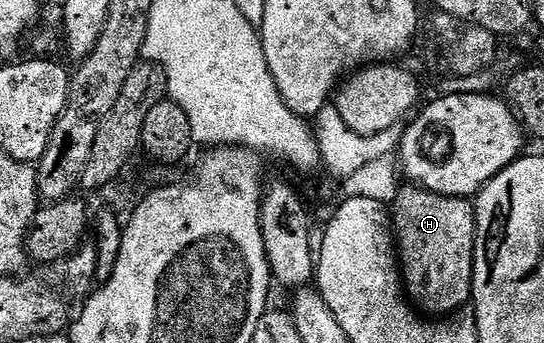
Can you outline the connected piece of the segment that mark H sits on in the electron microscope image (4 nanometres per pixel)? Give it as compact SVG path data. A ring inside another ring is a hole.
M414 184L398 191L393 203L393 233L397 243L397 257L401 277L410 301L424 315L451 316L454 310L471 302L471 281L475 271L475 207L466 198L447 198Z

